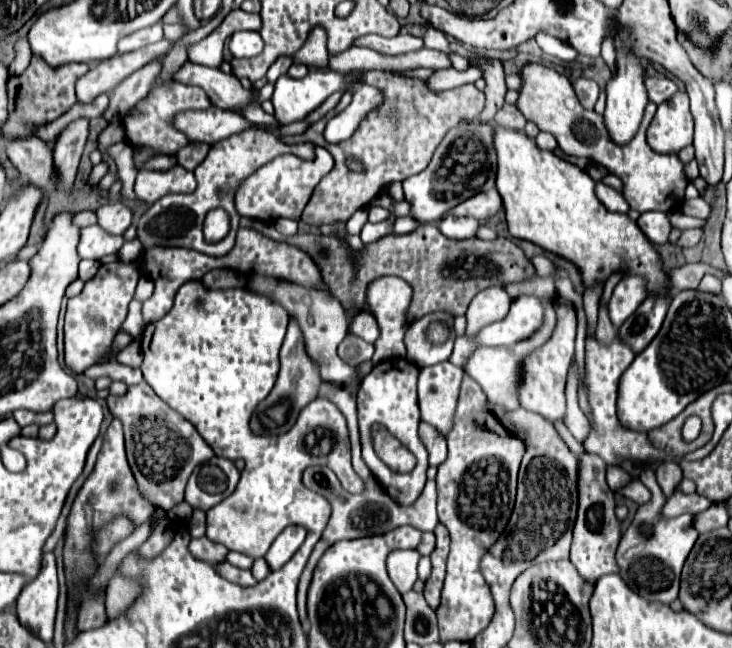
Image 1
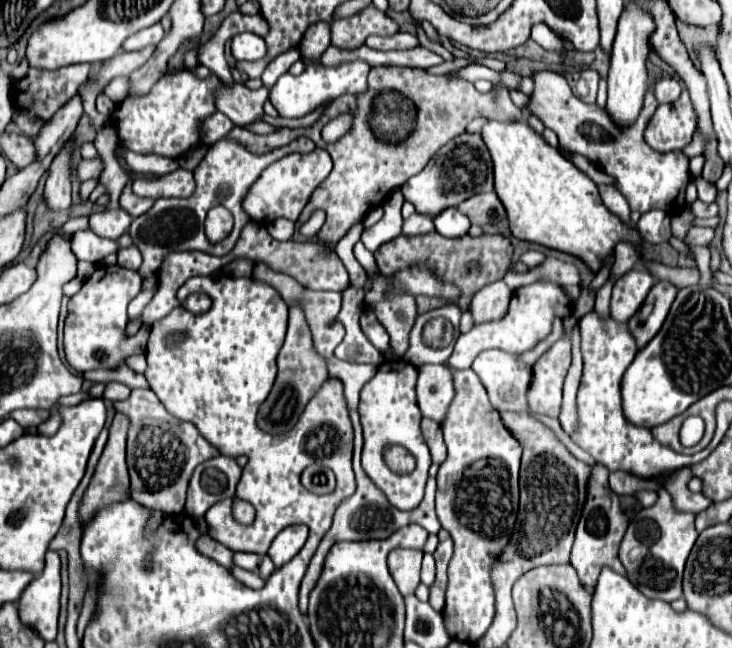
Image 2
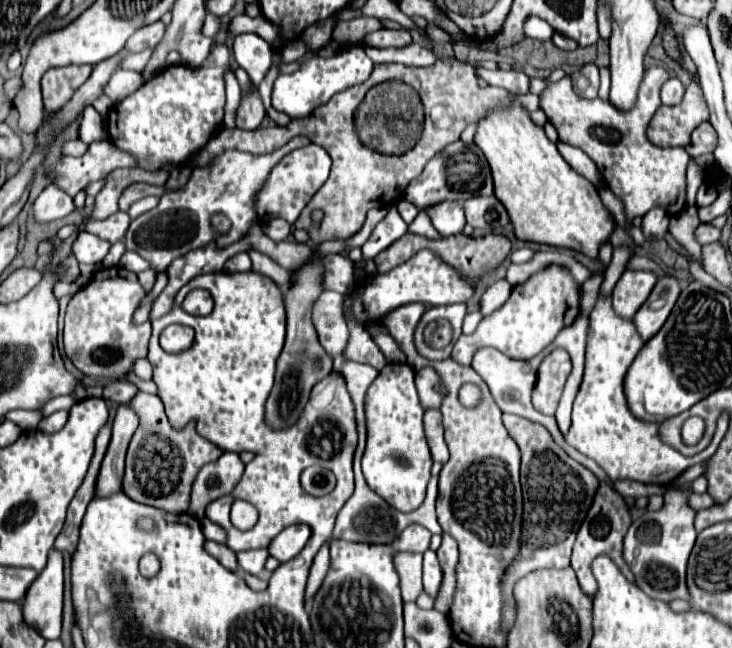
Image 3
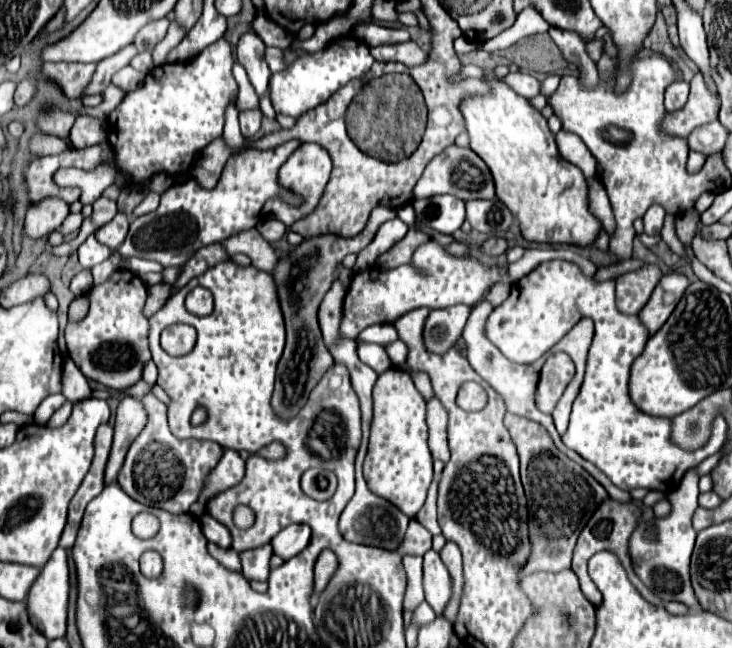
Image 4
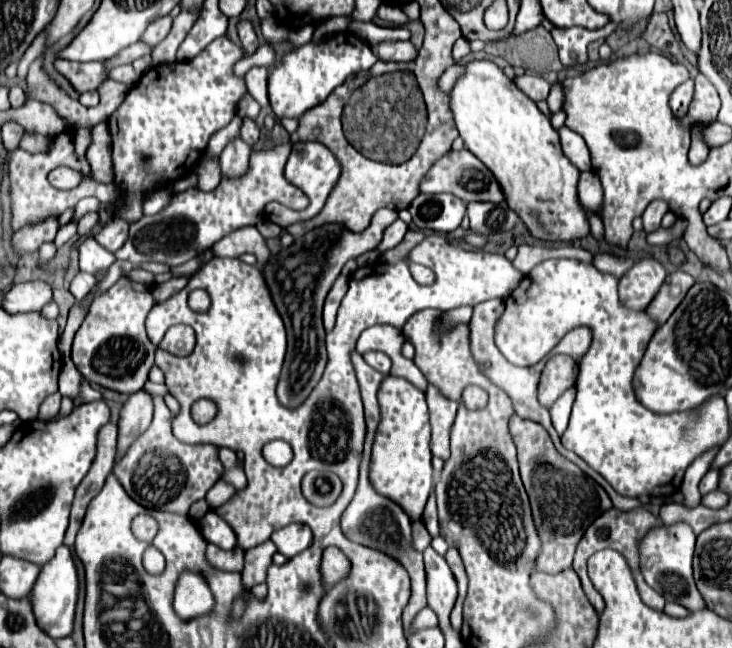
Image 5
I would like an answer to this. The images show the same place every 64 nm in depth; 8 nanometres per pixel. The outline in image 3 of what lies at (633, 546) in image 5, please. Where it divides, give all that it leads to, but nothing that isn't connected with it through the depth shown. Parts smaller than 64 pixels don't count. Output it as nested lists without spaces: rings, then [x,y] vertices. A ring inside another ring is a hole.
[[[600,482],[598,492],[594,494],[594,502],[588,508],[586,518],[580,524],[580,530],[578,530],[576,542],[574,542],[574,550],[572,550],[572,568],[578,576],[578,582],[580,582],[582,590],[588,596],[594,596],[596,590],[598,590],[596,586],[592,586],[592,560],[598,558],[598,556],[610,556],[612,562],[620,568],[620,572],[628,580],[634,580],[634,576],[630,574],[630,568],[622,560],[622,540],[624,540],[624,534],[626,534],[630,524],[632,524],[632,518],[628,514],[624,498],[618,492],[614,492],[606,482]]]

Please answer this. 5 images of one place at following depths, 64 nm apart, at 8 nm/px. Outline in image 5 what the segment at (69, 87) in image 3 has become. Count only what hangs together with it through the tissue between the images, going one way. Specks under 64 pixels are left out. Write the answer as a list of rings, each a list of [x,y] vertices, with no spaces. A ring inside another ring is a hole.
[[[56,60],[54,68],[64,78],[68,78],[68,82],[72,84],[72,88],[78,94],[96,90],[106,80],[106,72],[104,72],[104,64],[102,62],[80,64],[80,62],[70,62],[70,60]]]

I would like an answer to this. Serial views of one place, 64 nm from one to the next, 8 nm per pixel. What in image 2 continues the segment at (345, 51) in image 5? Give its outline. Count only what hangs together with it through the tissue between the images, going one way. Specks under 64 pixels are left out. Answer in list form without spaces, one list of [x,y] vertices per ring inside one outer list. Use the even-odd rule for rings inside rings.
[[[310,62],[304,74],[296,78],[292,78],[292,74],[282,74],[270,90],[270,102],[282,118],[302,118],[308,112],[316,110],[326,100],[334,100],[342,94],[354,96],[364,94],[368,90],[368,84],[366,84],[368,72],[370,72],[370,66],[366,66],[366,62],[350,62],[350,64],[340,64],[336,68],[324,68],[320,62]]]

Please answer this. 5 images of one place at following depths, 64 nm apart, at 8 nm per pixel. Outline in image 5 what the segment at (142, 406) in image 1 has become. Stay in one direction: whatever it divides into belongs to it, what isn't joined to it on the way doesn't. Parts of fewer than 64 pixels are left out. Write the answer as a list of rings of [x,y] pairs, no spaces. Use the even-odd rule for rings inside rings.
[[[154,396],[154,418],[146,432],[142,432],[114,466],[114,476],[120,480],[132,500],[150,510],[166,510],[186,516],[190,506],[206,496],[218,482],[222,464],[218,460],[218,446],[212,444],[184,444],[172,434],[172,412],[162,396]]]

